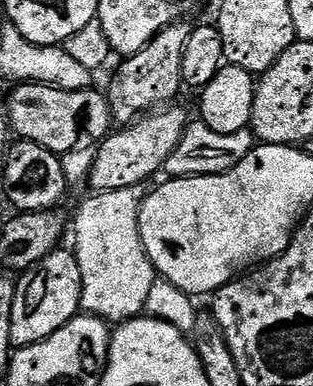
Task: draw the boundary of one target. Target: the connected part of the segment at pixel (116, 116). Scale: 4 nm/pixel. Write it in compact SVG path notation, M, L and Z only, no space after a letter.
M186 22L170 24L163 32L156 34L135 56L121 61L118 73L108 89L110 112L113 123L129 126L139 118L169 105L178 96L178 88L183 87L180 65L184 62L184 46L188 46L191 25Z

